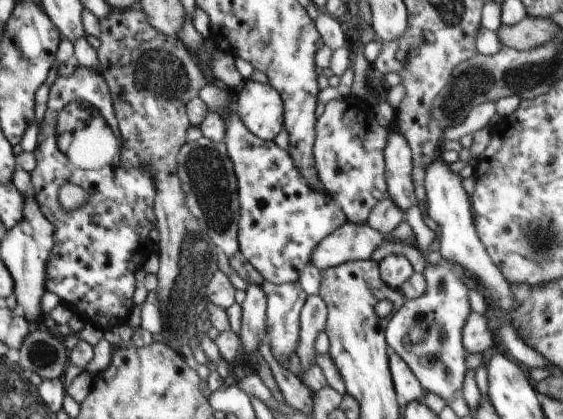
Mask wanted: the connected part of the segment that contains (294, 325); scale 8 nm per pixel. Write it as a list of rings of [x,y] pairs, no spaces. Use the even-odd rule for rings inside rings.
[[[264,281],[261,285],[263,292],[266,296],[266,315],[267,315],[267,334],[270,338],[270,347],[271,352],[273,353],[275,359],[279,361],[279,363],[283,364],[283,358],[291,352],[295,352],[298,347],[300,341],[300,314],[307,300],[308,294],[301,288],[301,285],[298,281],[288,282],[283,284],[273,284],[269,281]]]

